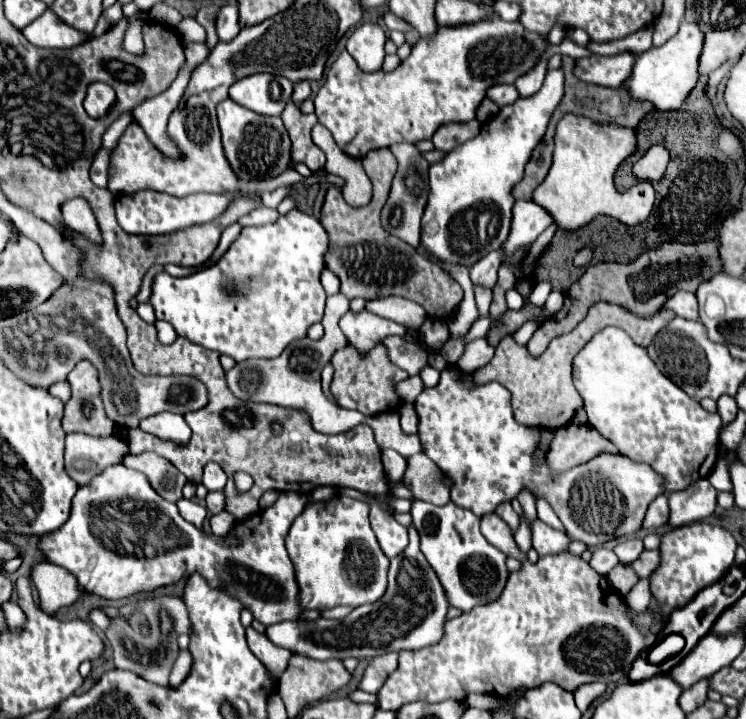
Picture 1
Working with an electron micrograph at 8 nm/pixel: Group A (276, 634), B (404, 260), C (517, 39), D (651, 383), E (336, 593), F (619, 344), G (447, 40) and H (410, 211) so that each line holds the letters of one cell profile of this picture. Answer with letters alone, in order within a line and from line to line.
A
B
C G
D F
E
H

